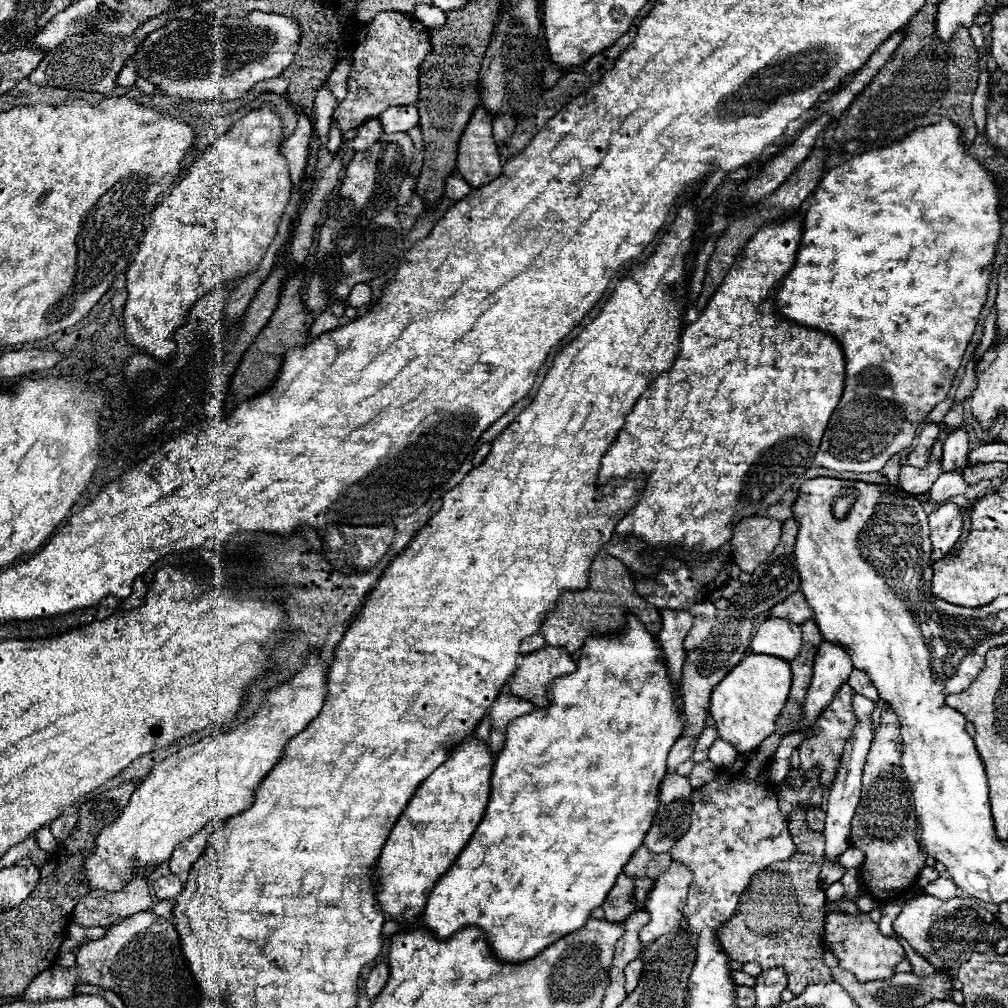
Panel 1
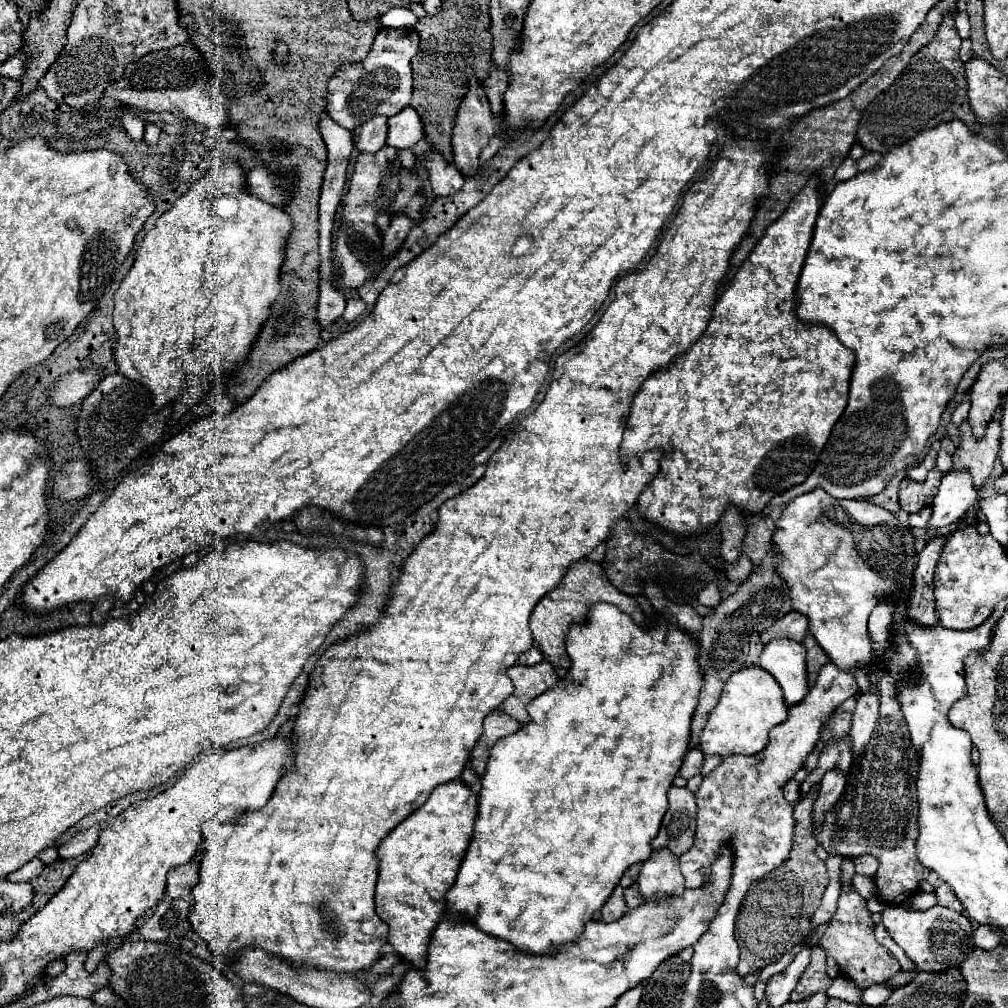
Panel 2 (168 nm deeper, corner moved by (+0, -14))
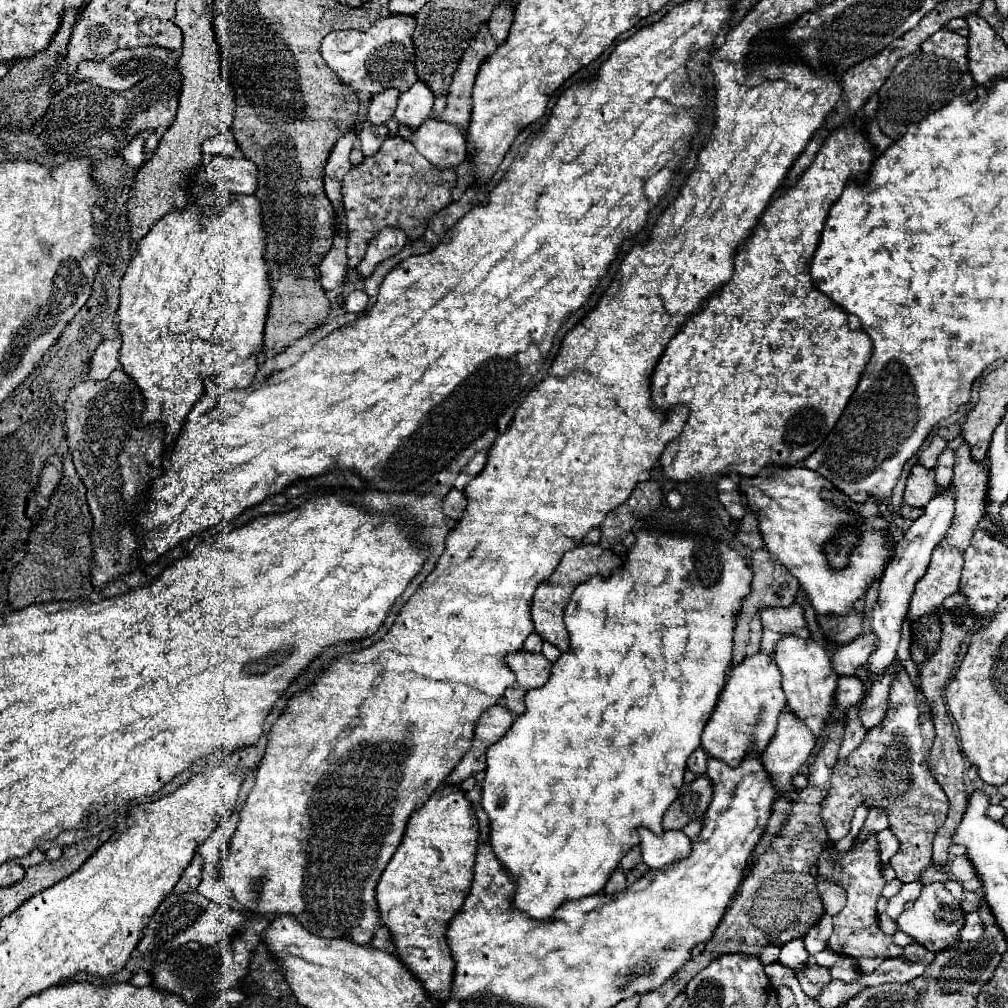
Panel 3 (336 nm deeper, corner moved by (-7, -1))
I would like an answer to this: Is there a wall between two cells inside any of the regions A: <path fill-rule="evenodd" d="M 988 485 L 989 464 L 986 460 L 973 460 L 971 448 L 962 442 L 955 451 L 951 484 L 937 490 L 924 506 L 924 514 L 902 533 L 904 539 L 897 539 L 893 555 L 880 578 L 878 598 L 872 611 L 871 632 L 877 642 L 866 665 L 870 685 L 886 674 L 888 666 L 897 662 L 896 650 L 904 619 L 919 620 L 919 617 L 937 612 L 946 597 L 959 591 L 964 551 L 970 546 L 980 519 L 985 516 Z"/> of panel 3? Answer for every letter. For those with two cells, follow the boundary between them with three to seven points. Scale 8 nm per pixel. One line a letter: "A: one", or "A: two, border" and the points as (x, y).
A: two, border (951, 483), (955, 496), (951, 521), (931, 551), (926, 570), (915, 583), (907, 618)

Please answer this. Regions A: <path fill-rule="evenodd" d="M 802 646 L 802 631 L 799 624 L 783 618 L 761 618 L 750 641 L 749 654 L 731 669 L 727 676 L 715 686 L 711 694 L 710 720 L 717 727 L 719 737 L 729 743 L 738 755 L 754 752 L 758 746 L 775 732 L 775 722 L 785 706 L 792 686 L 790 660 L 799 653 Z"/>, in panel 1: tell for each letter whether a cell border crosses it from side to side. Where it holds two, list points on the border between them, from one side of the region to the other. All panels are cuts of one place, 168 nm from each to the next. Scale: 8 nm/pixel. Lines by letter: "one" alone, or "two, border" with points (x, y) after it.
A: two, border (749, 652), (777, 655), (789, 661)

